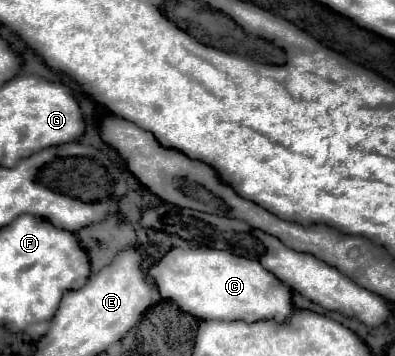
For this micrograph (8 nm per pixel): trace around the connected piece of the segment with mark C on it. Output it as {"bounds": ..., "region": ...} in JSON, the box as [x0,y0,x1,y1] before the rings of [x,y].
{"bounds":[147,246,295,322],"region":[[[177,246],[177,248],[171,248],[169,252],[165,252],[161,256],[161,260],[151,264],[147,274],[157,284],[161,298],[173,300],[183,312],[189,312],[203,320],[245,320],[245,322],[255,322],[255,320],[265,320],[265,318],[287,320],[291,316],[291,312],[295,310],[291,304],[291,288],[287,284],[277,280],[259,262],[235,256],[225,250]]]}

